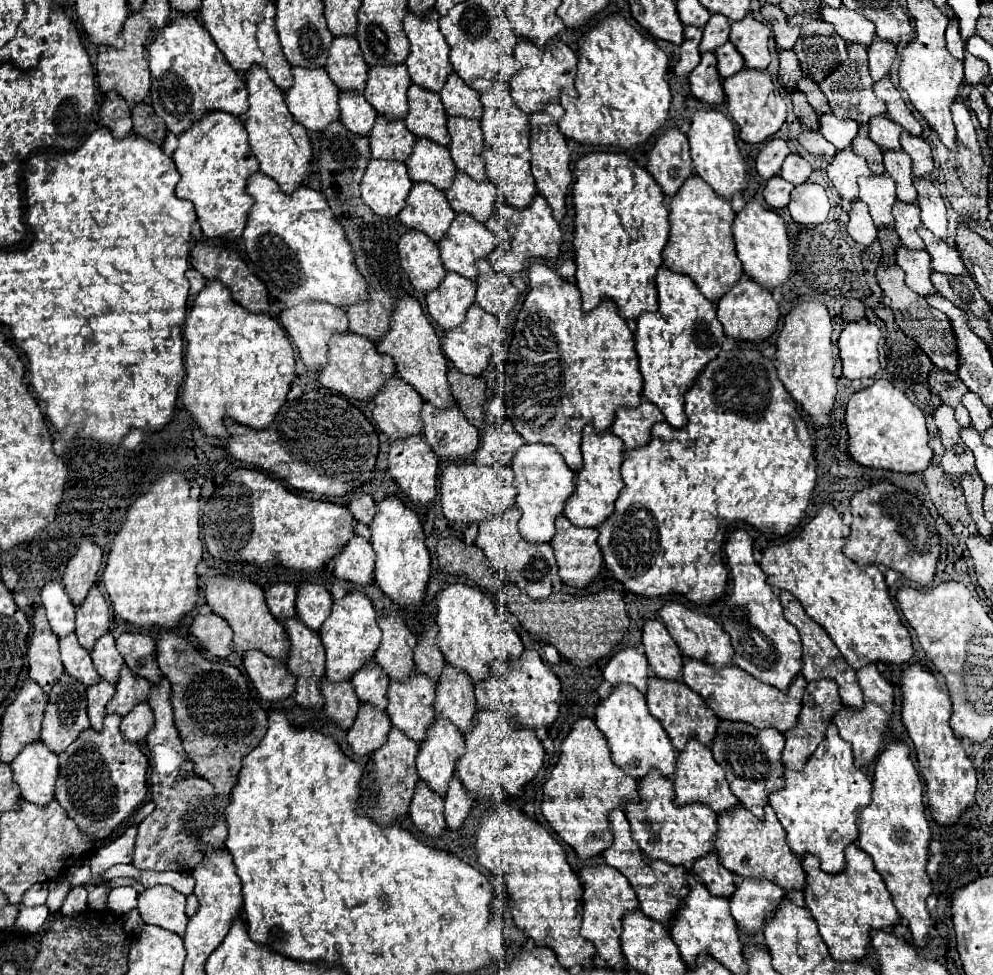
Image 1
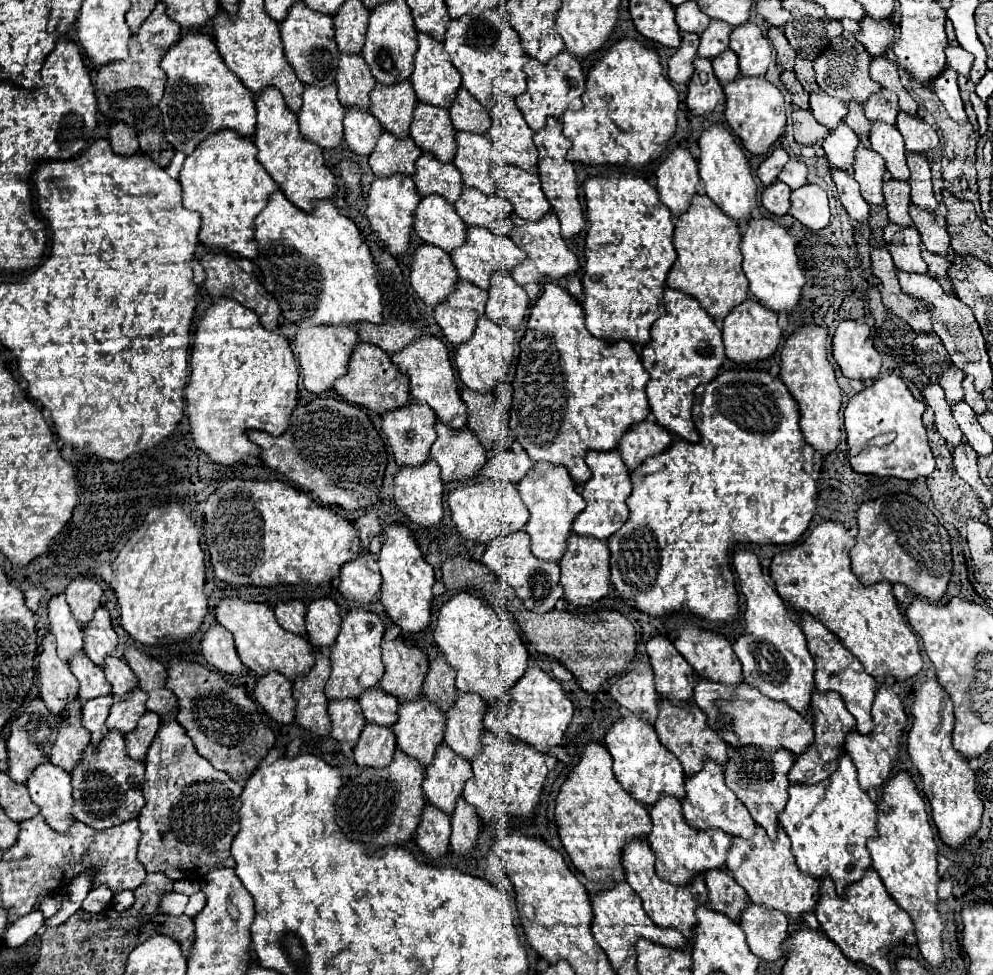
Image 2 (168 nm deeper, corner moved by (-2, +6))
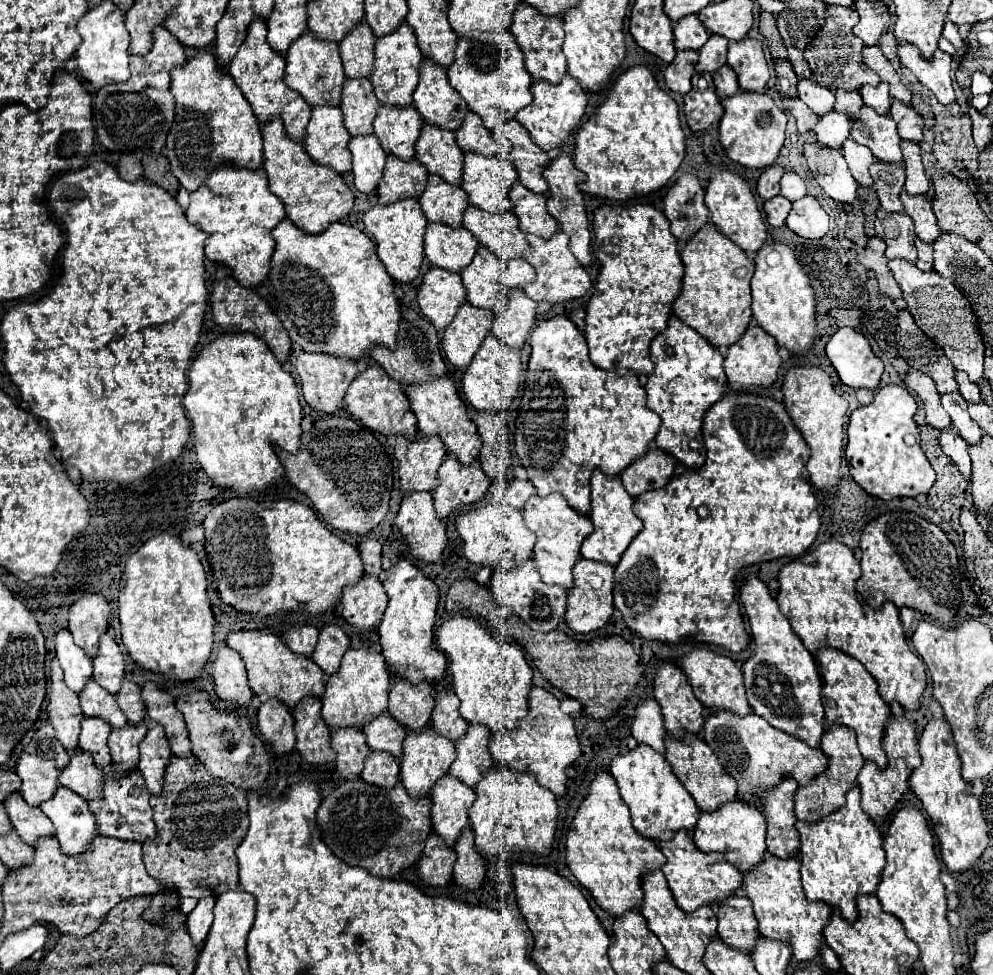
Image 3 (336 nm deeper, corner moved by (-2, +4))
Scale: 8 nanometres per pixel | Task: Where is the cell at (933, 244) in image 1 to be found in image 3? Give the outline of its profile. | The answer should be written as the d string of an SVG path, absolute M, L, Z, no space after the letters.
M901 191L899 199L905 207L905 213L915 223L917 237L927 243L933 243L933 239L939 237L939 227L937 227L937 219L933 215L929 197L927 195L909 195L907 191Z

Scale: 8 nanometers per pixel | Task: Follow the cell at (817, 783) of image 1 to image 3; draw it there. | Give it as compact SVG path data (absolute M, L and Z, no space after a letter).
M853 787L847 793L847 803L839 811L835 811L833 815L827 815L823 821L819 821L819 823L797 821L797 831L799 831L799 839L801 839L801 851L799 851L801 885L803 885L803 891L805 891L807 899L809 901L823 901L823 903L827 903L831 907L839 907L843 919L853 923L857 919L857 915L859 915L855 899L859 895L871 895L871 893L877 891L877 885L881 881L879 877L881 877L881 871L885 867L883 839L881 839L881 833L877 831L875 823L861 809L859 787Z

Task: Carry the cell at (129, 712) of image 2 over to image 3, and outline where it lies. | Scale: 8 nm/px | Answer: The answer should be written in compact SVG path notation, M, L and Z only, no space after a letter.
M127 725L123 729L113 729L109 735L109 749L113 755L113 771L117 777L135 771L139 763L139 743L147 733L147 725Z

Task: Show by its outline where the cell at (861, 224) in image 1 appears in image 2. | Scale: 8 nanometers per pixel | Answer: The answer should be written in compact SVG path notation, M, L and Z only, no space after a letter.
M831 169L831 177L837 185L837 191L839 191L839 201L843 203L843 207L847 209L849 217L853 221L859 221L859 223L865 223L869 219L869 205L865 203L865 199L861 197L859 193L859 183L849 175L849 173L843 173L843 171L835 171Z

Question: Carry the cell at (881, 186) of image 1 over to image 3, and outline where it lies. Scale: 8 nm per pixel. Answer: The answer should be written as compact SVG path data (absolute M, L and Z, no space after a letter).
M851 137L843 143L841 149L843 149L843 155L845 155L845 159L847 159L849 171L851 171L851 175L855 177L855 181L861 183L861 185L873 185L873 179L871 179L871 175L869 175L869 165L871 165L873 159L875 159L873 153L871 153L867 147L855 143Z

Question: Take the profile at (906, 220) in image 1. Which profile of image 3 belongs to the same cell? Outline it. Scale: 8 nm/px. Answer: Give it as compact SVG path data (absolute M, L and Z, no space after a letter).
M875 159L869 167L869 173L873 177L877 199L879 199L881 207L889 213L903 211L903 205L899 201L899 193L905 183L905 167Z

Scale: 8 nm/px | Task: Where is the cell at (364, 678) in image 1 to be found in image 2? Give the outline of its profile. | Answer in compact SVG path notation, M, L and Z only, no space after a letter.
M379 685L365 689L357 701L363 707L365 721L377 723L377 725L387 725L387 727L391 727L395 723L395 713L397 713L399 701L395 701L395 697L389 695L387 691L383 691Z

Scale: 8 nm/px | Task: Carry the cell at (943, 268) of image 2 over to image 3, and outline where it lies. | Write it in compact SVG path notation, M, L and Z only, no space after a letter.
M915 239L915 247L917 247L917 253L919 253L915 265L917 265L919 269L923 269L923 271L933 269L933 263L931 263L931 259L933 259L931 243L925 243L925 241L921 241L921 239Z

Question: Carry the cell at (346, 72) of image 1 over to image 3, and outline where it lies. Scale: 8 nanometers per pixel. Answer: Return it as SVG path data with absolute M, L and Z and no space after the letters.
M347 79L341 95L341 111L345 127L351 135L373 135L373 119L379 109L369 79Z

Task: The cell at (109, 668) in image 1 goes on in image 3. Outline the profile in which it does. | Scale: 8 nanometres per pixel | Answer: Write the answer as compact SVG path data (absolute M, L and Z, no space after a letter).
M125 679L123 681L123 687L121 691L115 695L121 711L127 715L127 719L135 725L141 725L145 721L145 715L147 715L147 709L145 709L145 703L141 699L141 687L135 685L133 681Z

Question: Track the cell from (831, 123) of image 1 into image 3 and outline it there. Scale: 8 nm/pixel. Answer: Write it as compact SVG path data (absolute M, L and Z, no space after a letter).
M801 79L797 83L797 95L817 115L825 115L827 111L833 111L835 95L827 87L821 87L811 79Z

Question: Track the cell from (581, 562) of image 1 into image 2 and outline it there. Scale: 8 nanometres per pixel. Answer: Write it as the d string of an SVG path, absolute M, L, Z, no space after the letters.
M571 533L567 537L567 551L561 557L561 585L565 589L565 599L575 607L589 607L609 591L609 547L597 537Z

